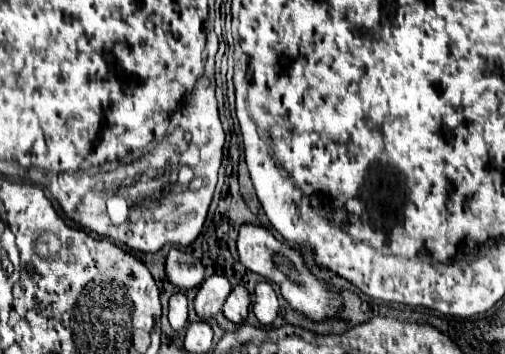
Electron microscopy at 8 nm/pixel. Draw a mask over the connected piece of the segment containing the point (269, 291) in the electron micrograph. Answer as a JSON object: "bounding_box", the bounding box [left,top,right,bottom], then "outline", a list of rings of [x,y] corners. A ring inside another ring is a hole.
{"bounding_box":[254,282,278,324],"outline":[[[260,282],[254,292],[254,314],[262,324],[272,324],[278,314],[278,296],[268,282]]]}

